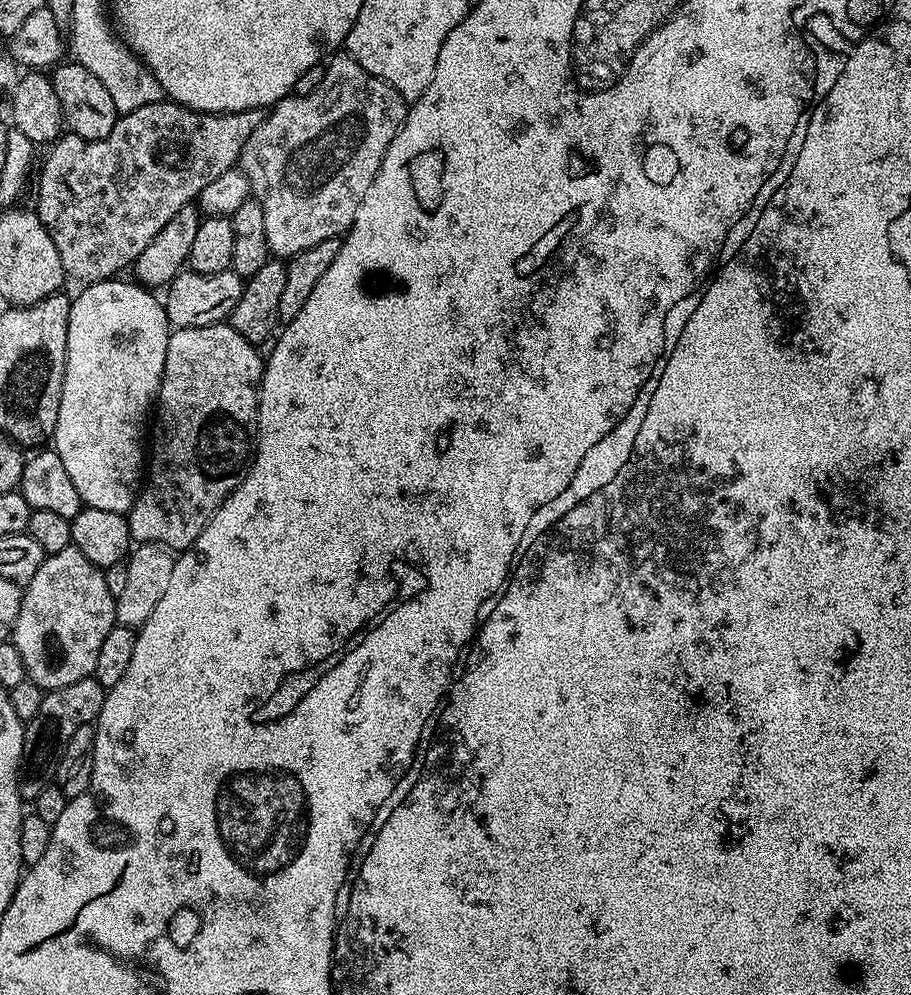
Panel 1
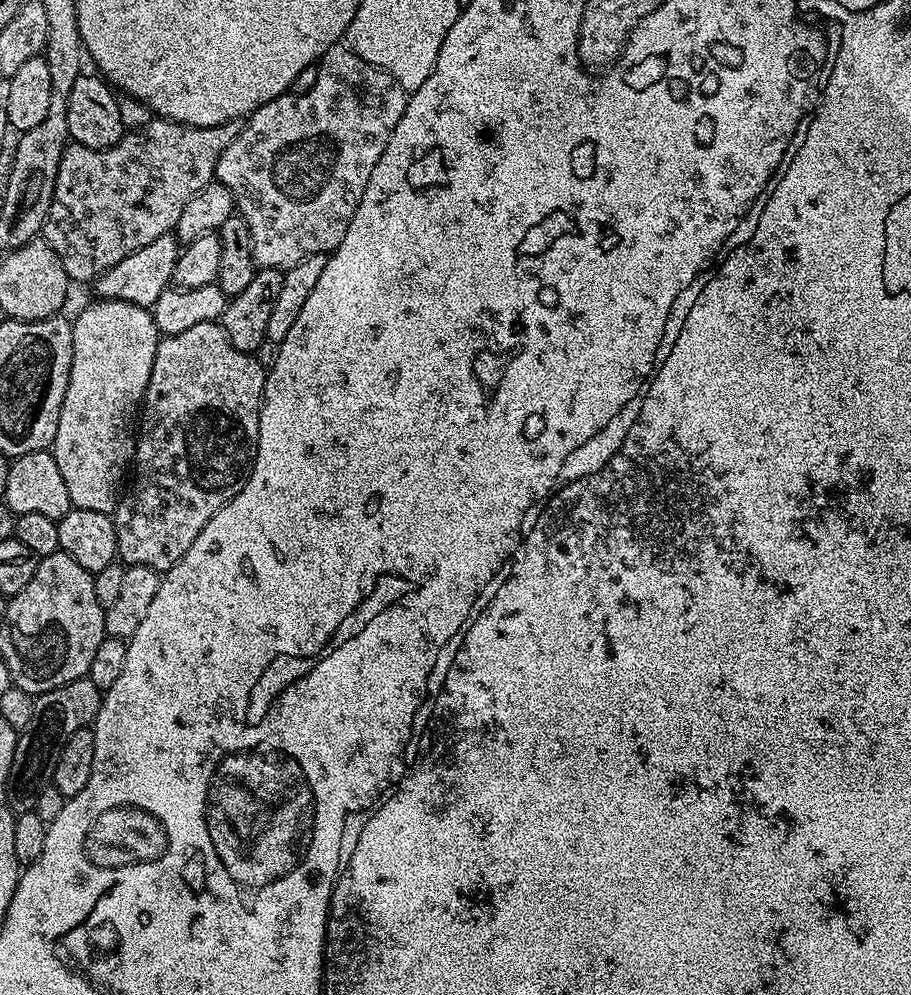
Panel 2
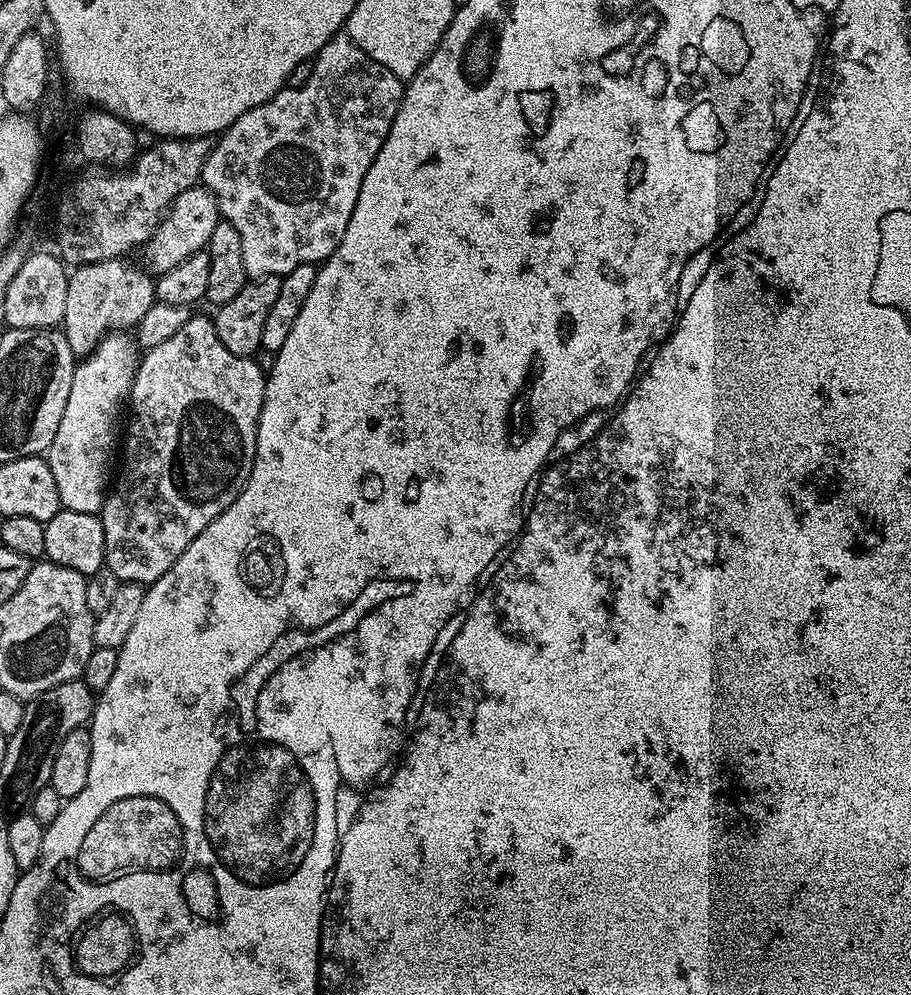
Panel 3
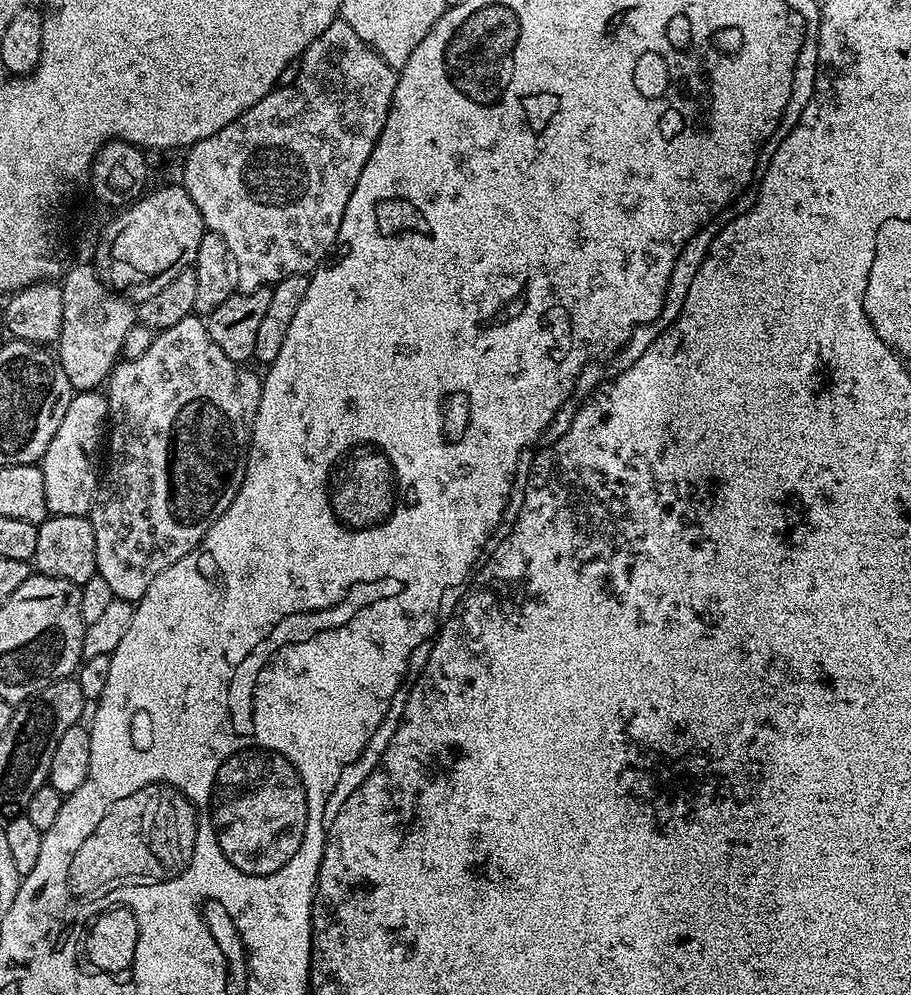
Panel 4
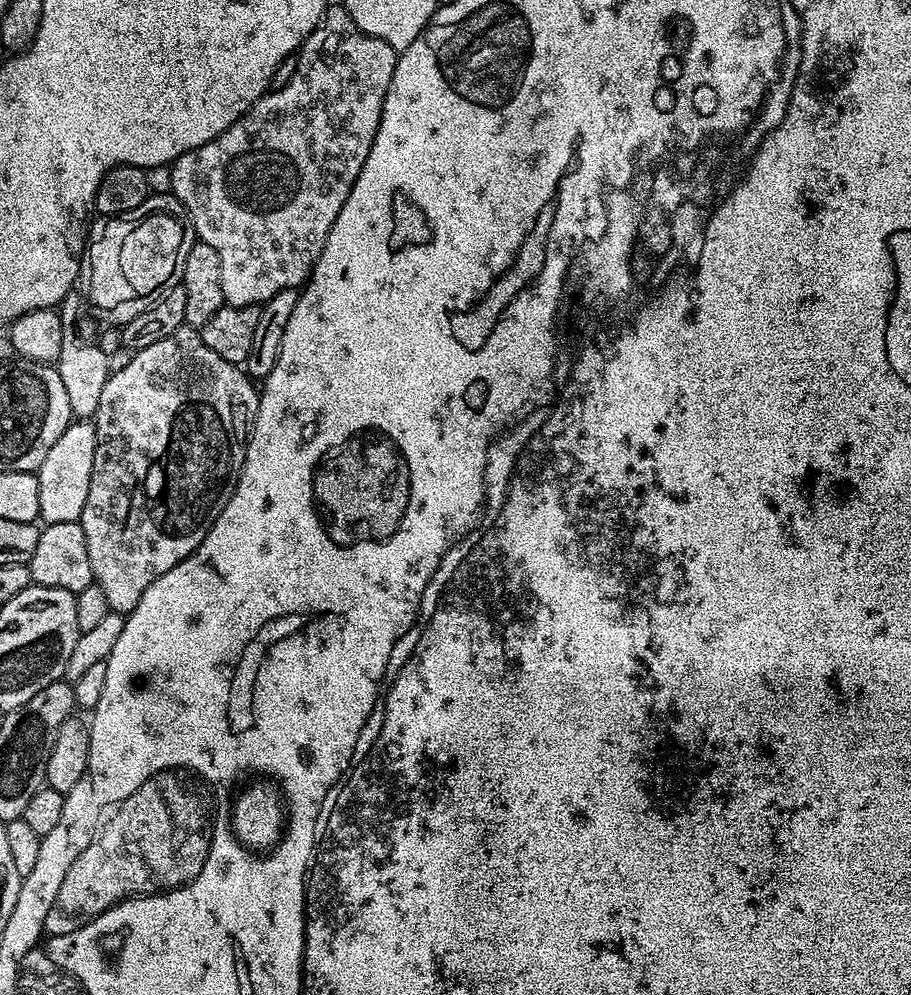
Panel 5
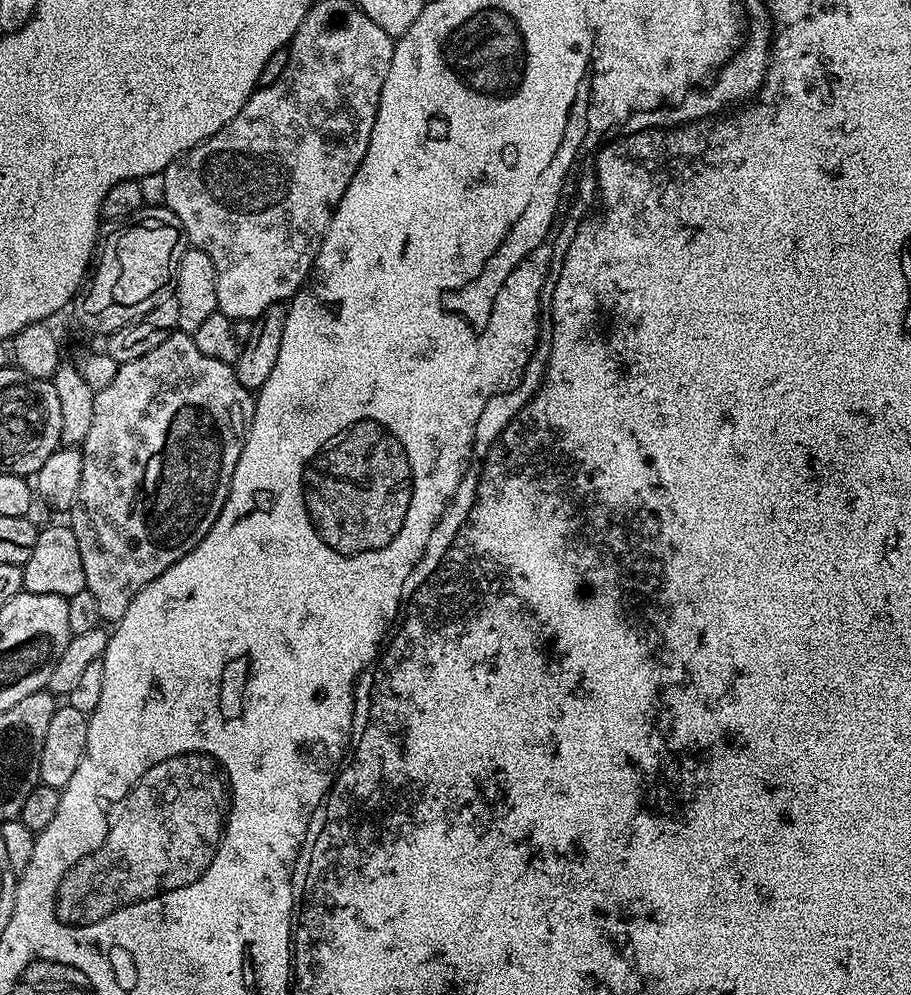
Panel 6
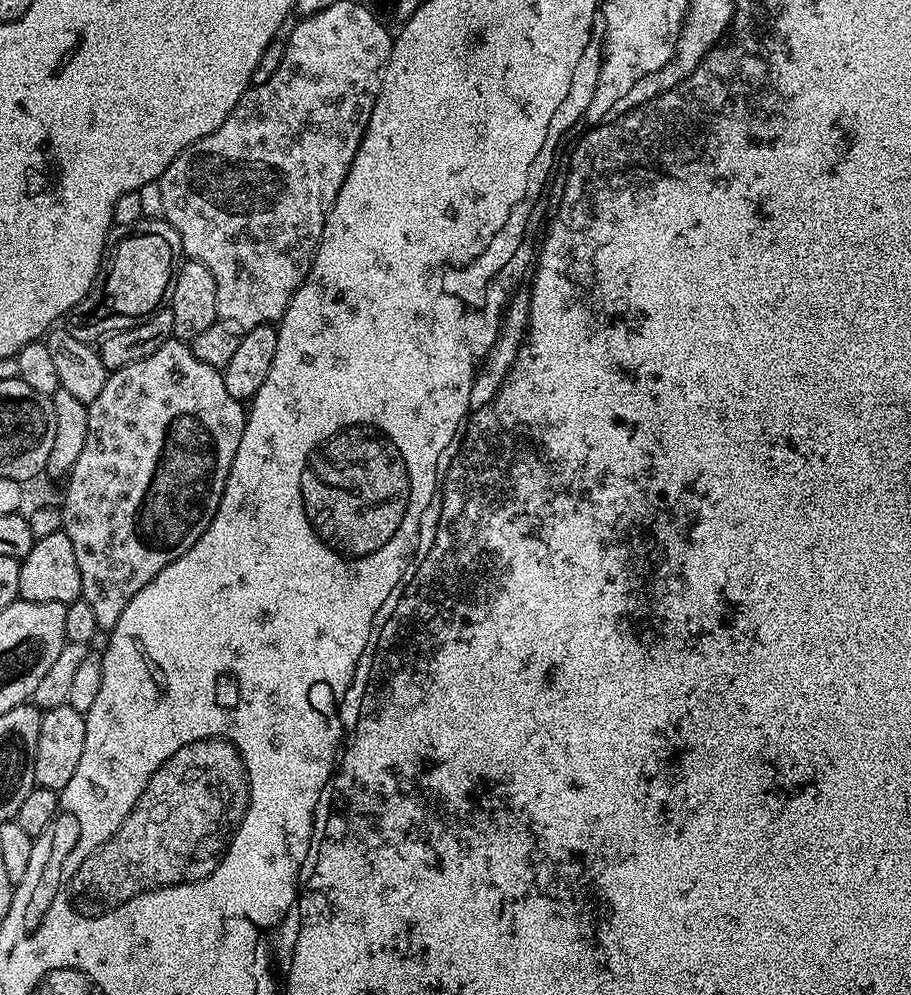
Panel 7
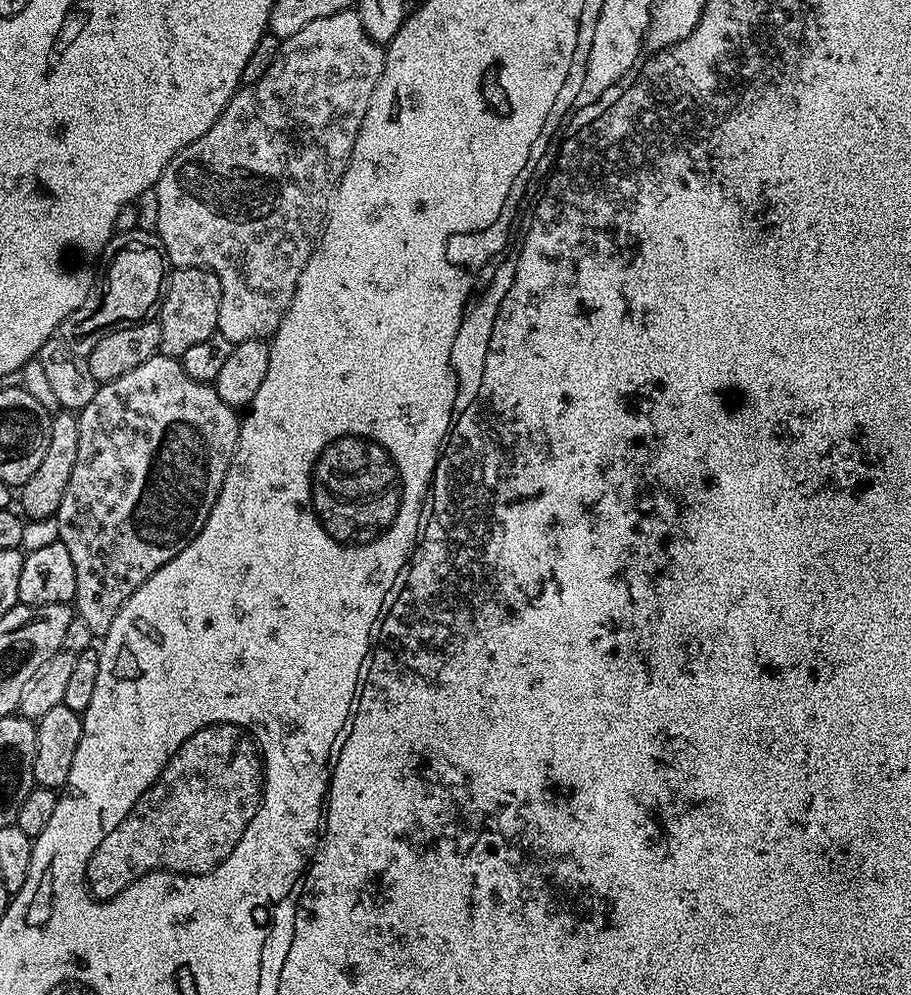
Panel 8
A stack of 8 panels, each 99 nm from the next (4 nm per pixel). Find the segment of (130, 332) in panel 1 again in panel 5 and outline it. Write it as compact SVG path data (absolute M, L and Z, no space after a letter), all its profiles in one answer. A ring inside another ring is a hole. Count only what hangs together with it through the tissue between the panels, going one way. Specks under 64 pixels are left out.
M73 422L69 424L67 430L62 434L62 438L58 438L58 442L54 442L54 446L50 446L50 454L46 454L46 458L42 458L42 466L36 472L38 478L38 510L40 511L40 520L44 524L53 524L54 522L77 522L82 514L82 506L86 506L86 494L90 494L90 474L94 470L94 446L96 445L96 426L92 422Z

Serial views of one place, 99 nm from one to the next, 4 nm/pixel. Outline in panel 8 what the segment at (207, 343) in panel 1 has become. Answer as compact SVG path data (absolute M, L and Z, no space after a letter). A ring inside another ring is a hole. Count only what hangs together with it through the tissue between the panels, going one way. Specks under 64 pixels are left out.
M157 354L150 357L146 362L142 362L142 366L134 366L134 370L129 370L126 374L122 374L122 378L114 378L110 382L100 384L97 387L94 398L90 398L90 402L85 408L79 409L78 412L78 462L74 462L74 474L70 474L70 486L66 486L66 494L62 494L62 506L58 506L55 517L58 522L58 534L61 542L66 546L66 551L70 554L70 559L74 562L74 578L76 579L76 598L74 601L75 615L82 618L82 622L86 622L86 627L90 629L93 638L103 638L110 630L110 626L114 626L114 618L118 618L118 610L122 610L122 606L134 595L140 587L142 587L155 572L162 566L166 566L166 562L170 562L178 554L182 554L182 550L186 550L186 546L190 546L190 542L198 534L198 530L202 530L202 526L206 526L206 518L210 514L210 510L214 506L214 502L218 498L218 494L222 490L222 482L226 478L226 470L232 461L232 455L236 449L238 442L238 434L240 433L240 420L238 419L237 409L231 408L226 402L222 402L222 398L218 398L215 387L212 384L203 384L194 378L190 378L190 374L186 374L186 370L182 370L179 359L175 356L165 356Z

